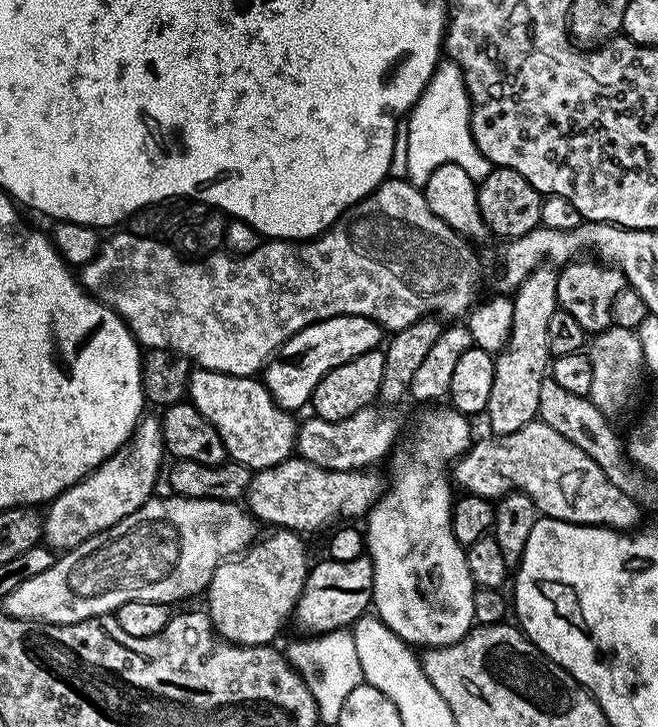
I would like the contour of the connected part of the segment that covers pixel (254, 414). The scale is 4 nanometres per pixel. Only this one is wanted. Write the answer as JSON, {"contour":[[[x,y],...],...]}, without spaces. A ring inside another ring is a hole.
{"contour":[[[197,367],[188,380],[190,402],[218,430],[229,457],[237,464],[259,470],[278,466],[296,452],[298,420],[287,408],[280,408],[268,393],[263,379],[256,376],[235,376]]]}

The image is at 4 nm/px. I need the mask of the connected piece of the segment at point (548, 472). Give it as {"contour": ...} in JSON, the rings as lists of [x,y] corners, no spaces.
{"contour":[[[531,420],[522,430],[514,430],[514,434],[493,435],[491,439],[477,439],[451,469],[455,487],[464,488],[460,490],[467,495],[495,502],[505,492],[515,490],[529,496],[540,516],[617,530],[632,530],[639,525],[636,523],[642,515],[640,505],[622,494],[622,490],[598,470],[594,458],[582,454],[574,442],[562,438],[562,434],[546,426],[544,420]]]}

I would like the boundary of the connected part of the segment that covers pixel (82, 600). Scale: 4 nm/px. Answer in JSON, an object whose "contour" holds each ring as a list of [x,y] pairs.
{"contour":[[[175,494],[167,495],[162,497],[161,500],[153,498],[146,501],[137,512],[122,518],[122,522],[118,522],[114,526],[110,526],[106,530],[86,538],[79,546],[71,548],[69,552],[57,555],[54,566],[50,570],[46,570],[43,574],[38,574],[26,582],[22,582],[22,586],[18,586],[11,594],[3,596],[2,610],[4,613],[23,620],[43,620],[45,624],[73,624],[74,622],[82,622],[91,616],[107,616],[115,613],[116,608],[126,602],[149,600],[150,602],[162,602],[163,604],[171,605],[173,603],[172,600],[180,600],[183,596],[196,596],[199,592],[201,595],[207,589],[208,583],[211,582],[216,567],[221,562],[233,559],[237,554],[243,553],[253,543],[254,537],[257,535],[257,533],[255,534],[256,528],[258,529],[257,521],[247,507],[230,500],[198,500]]]}

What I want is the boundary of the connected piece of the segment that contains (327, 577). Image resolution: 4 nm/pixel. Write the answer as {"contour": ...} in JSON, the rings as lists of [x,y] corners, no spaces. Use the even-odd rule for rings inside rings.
{"contour":[[[365,554],[350,562],[321,558],[308,569],[302,594],[296,603],[294,624],[308,634],[338,632],[356,623],[373,607],[374,570],[372,560]]]}

